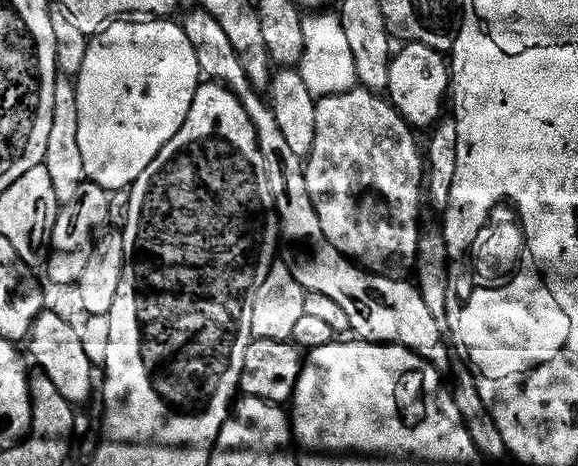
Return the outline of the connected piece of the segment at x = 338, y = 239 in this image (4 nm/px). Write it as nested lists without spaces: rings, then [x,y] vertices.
[[[354,88],[347,93],[324,97],[318,101],[316,107],[316,143],[312,143],[312,151],[306,166],[306,182],[308,183],[308,195],[316,207],[316,215],[320,215],[320,227],[332,243],[345,257],[353,259],[357,264],[367,268],[371,273],[383,275],[406,275],[406,272],[415,268],[418,260],[418,208],[424,205],[424,153],[420,148],[420,141],[416,138],[415,130],[402,118],[402,114],[390,104],[385,96],[373,93],[370,89]]]

